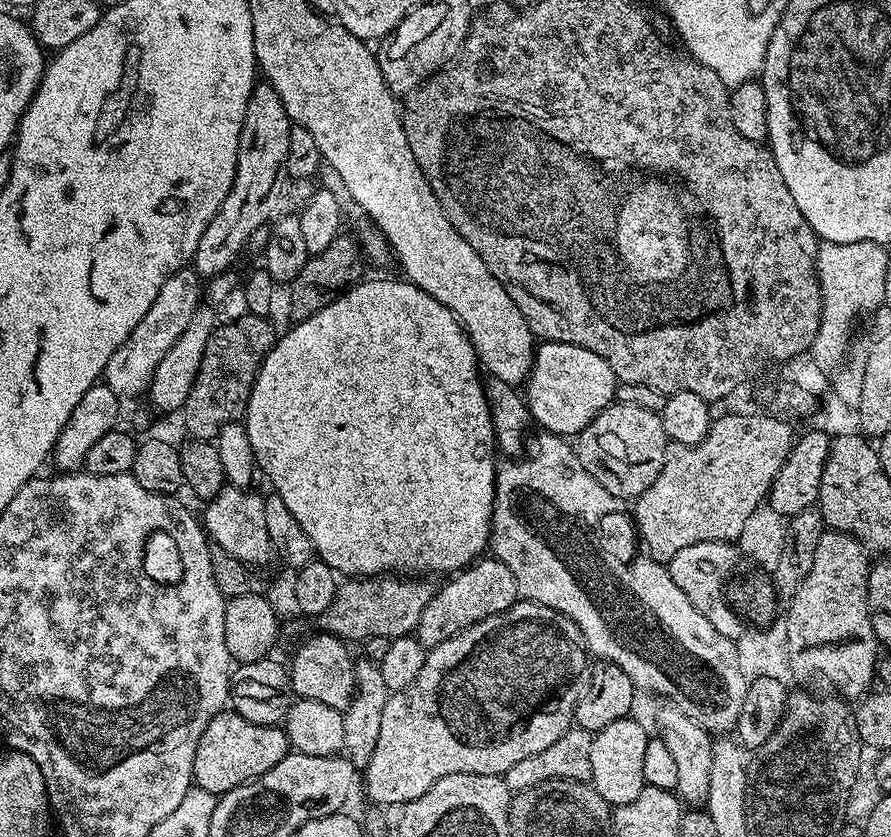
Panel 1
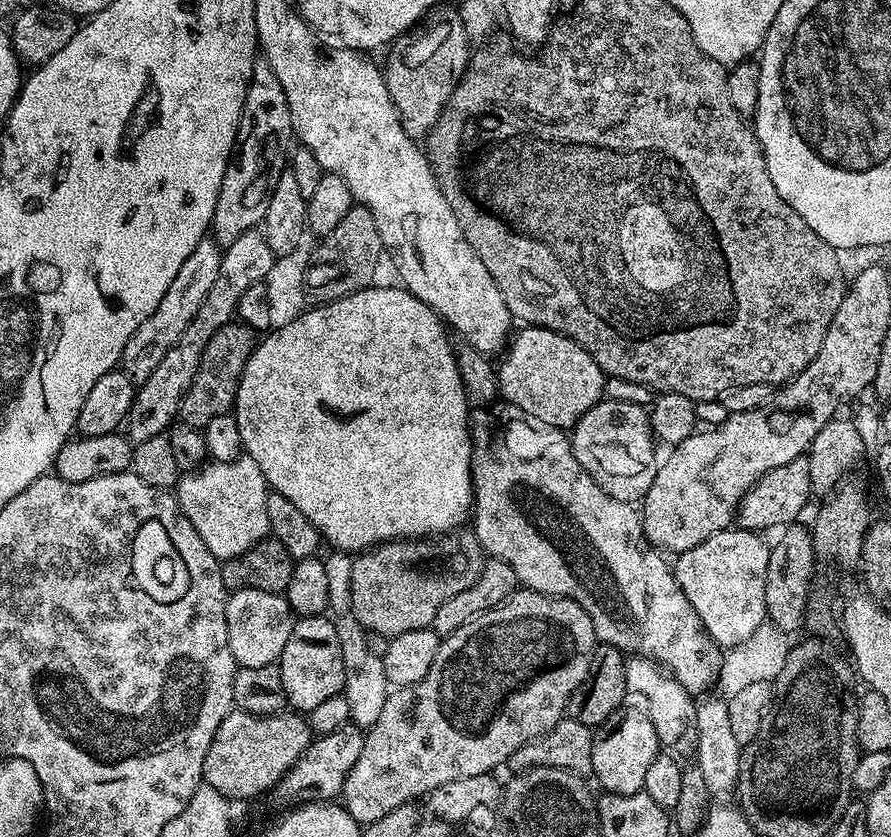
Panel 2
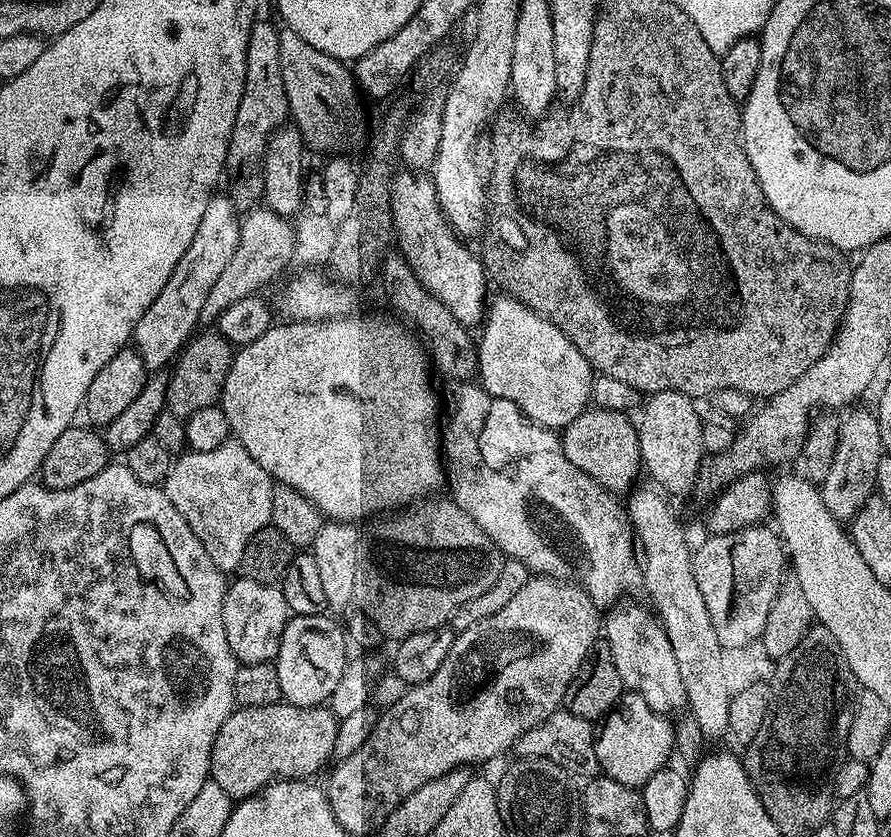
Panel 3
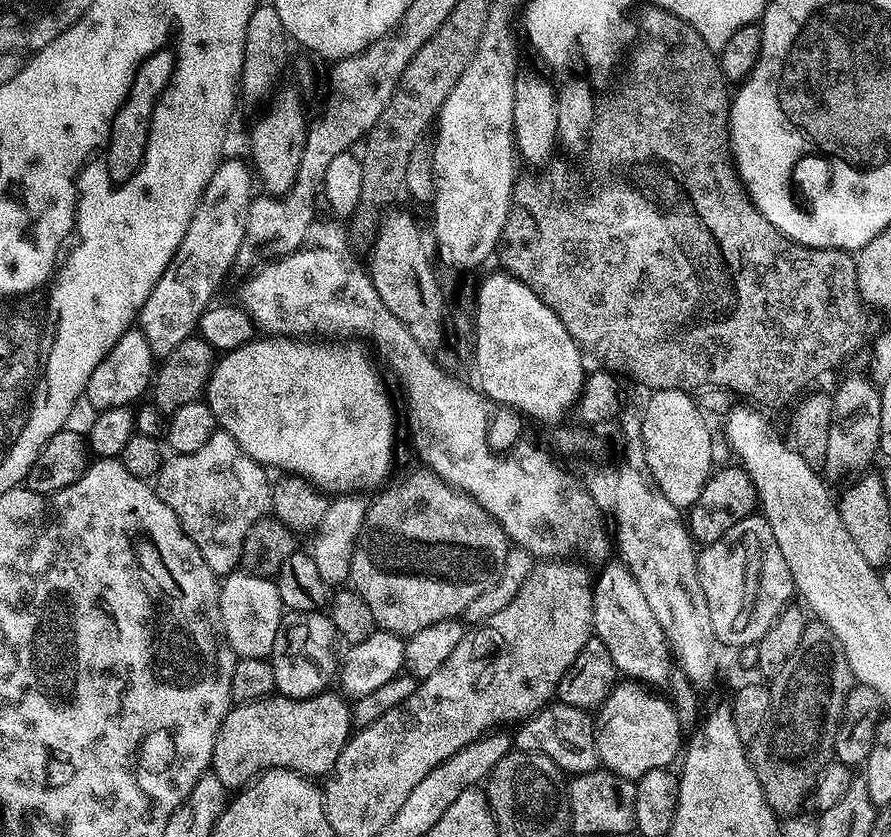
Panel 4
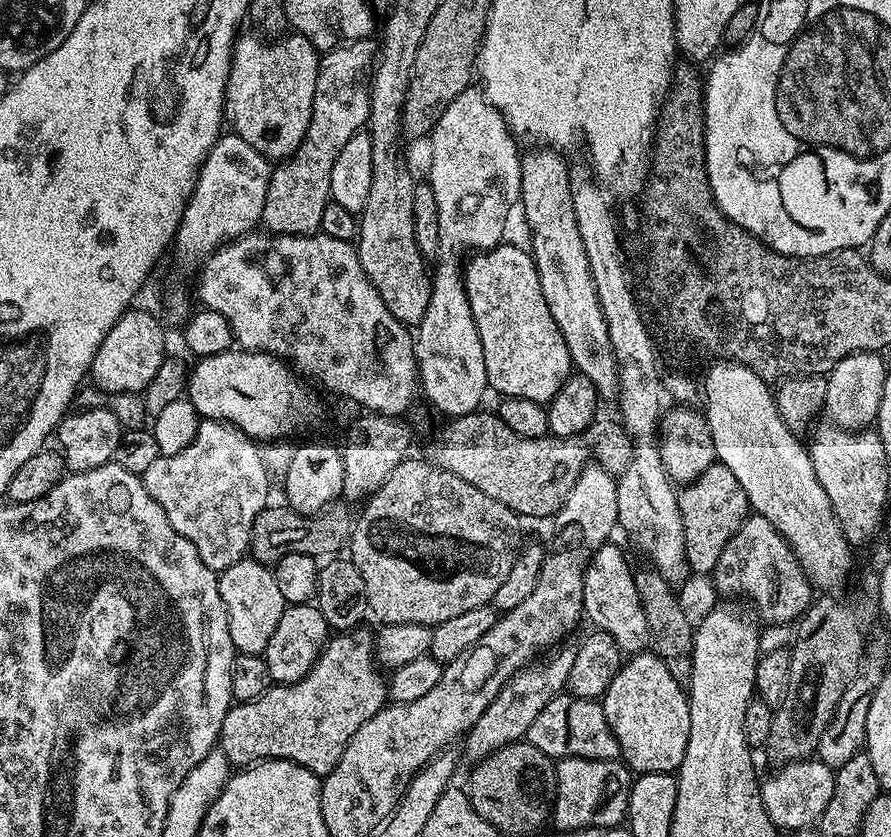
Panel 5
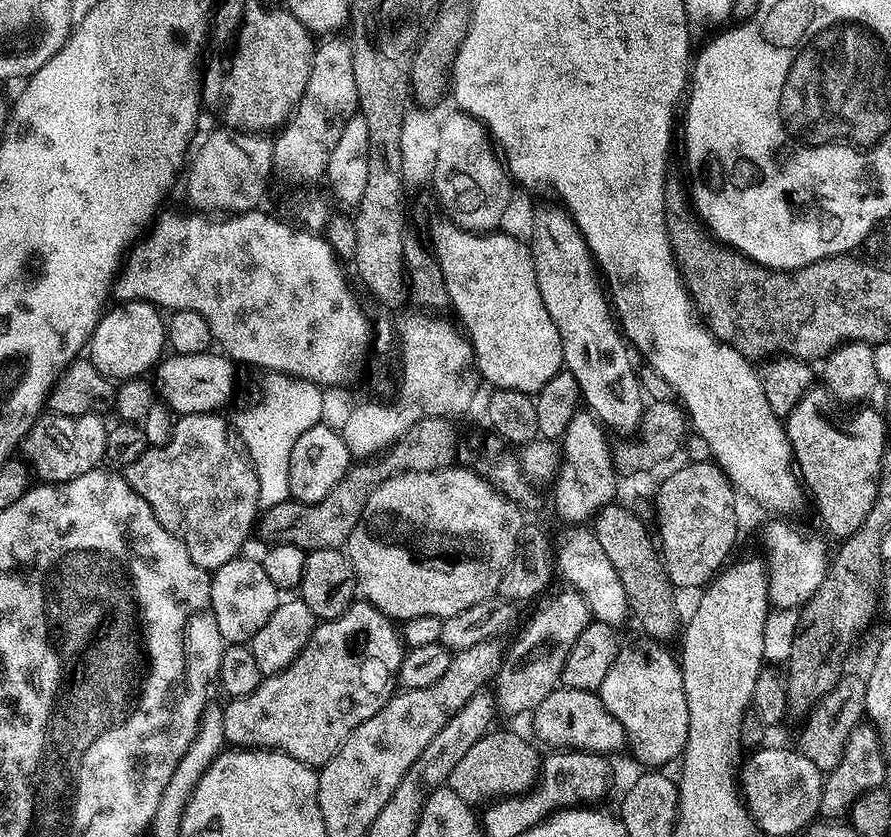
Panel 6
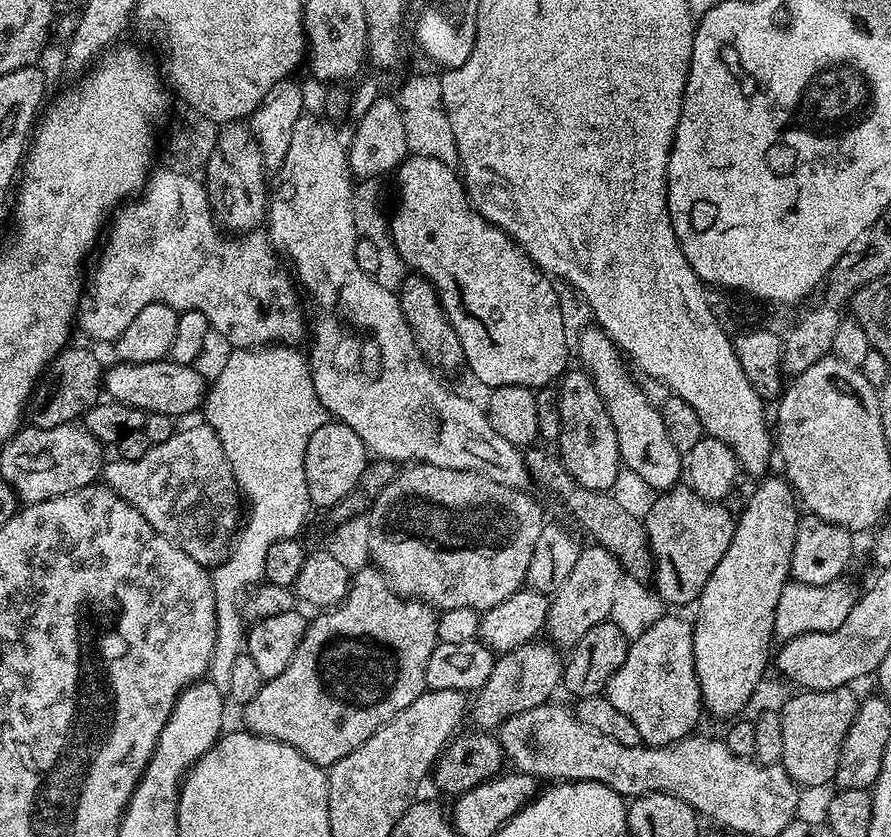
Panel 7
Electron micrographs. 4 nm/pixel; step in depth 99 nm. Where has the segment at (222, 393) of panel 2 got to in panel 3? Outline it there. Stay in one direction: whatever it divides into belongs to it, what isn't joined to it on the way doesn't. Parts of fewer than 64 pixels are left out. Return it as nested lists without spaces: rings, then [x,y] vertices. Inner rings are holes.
[[[204,330],[193,335],[180,350],[170,368],[168,376],[167,411],[181,418],[194,414],[194,410],[206,410],[206,406],[216,404],[220,391],[226,382],[226,374],[230,372],[234,345],[221,336],[216,330]]]

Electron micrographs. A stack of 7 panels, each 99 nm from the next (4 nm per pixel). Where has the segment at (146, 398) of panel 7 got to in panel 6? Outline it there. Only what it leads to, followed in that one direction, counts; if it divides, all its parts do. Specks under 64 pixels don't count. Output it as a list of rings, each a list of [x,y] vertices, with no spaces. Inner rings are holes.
[[[212,350],[185,356],[168,354],[154,369],[154,388],[159,399],[180,416],[203,412],[219,413],[220,407],[231,398],[232,391],[236,388],[235,370],[237,371],[233,361]]]

